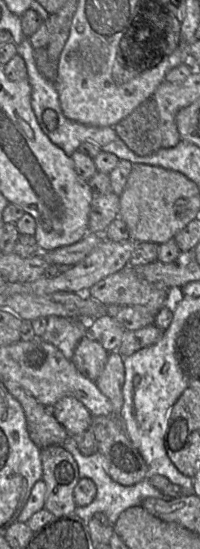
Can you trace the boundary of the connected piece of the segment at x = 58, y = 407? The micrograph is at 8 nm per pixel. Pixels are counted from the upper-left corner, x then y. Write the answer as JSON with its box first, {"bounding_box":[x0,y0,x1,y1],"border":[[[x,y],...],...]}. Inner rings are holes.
{"bounding_box":[53,397,93,436],"border":[[[63,397],[54,405],[53,416],[66,429],[70,436],[75,436],[88,430],[93,415],[76,398]]]}

